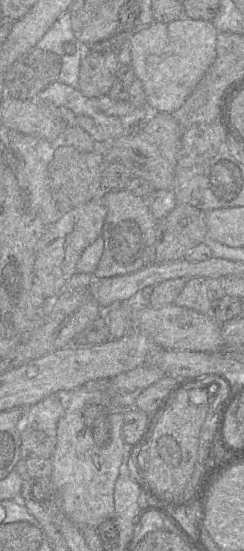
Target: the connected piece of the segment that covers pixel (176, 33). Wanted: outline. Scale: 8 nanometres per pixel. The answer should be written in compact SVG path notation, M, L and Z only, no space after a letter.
M183 16L167 23L154 21L130 37L131 66L144 85L151 113L174 113L184 104L216 59L218 33L212 21Z

